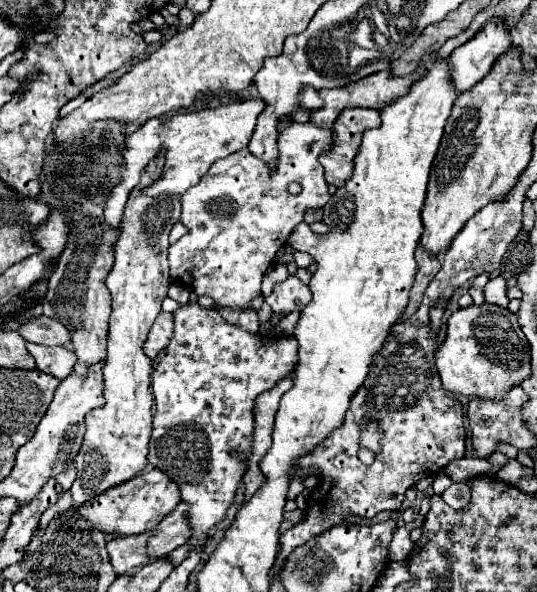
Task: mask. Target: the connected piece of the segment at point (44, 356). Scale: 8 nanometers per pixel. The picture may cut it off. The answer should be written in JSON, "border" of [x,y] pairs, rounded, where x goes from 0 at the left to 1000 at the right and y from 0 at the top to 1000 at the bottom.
{"border":[[[52,579],[48,590],[67,606],[67,620],[82,630],[97,630],[108,640],[119,640],[127,630],[134,630],[142,617],[142,596],[123,586],[86,586]]]}

